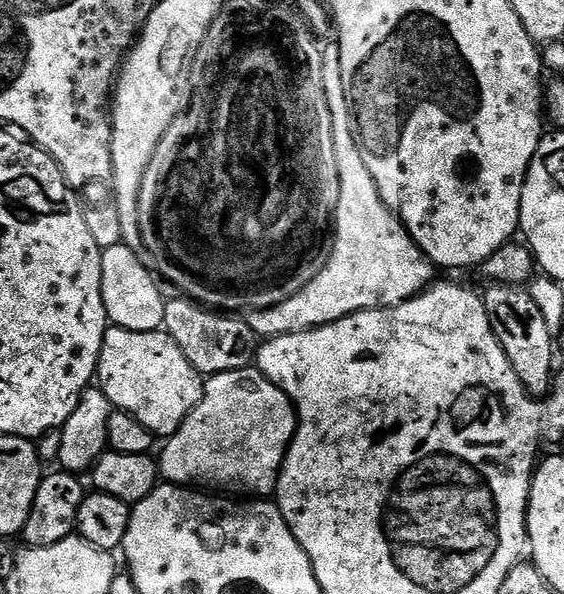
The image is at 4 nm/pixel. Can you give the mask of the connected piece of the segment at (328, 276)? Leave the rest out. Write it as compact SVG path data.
M335 121L331 125L333 157L339 178L339 200L333 216L335 244L331 247L331 256L323 271L316 275L314 272L305 286L298 288L284 303L268 307L266 311L251 311L246 316L255 336L264 340L324 327L358 311L396 307L432 286L436 278L435 264L423 254L410 233L381 201L379 190L365 169L352 128L343 123Z

